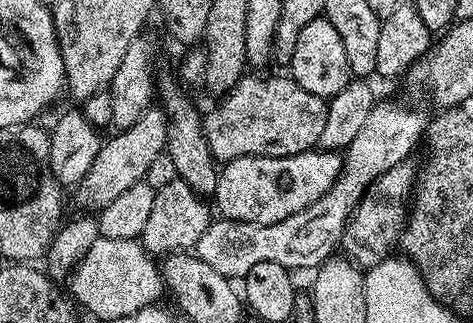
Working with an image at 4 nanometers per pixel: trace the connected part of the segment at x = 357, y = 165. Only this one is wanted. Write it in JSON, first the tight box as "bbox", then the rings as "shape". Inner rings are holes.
{"bbox":[195,101,431,280],"shape":[[[378,101],[371,108],[371,116],[367,116],[367,121],[363,123],[363,129],[351,140],[351,144],[343,151],[343,161],[341,171],[331,184],[331,188],[319,200],[315,200],[303,212],[295,212],[295,216],[287,216],[287,220],[279,220],[279,224],[247,224],[239,220],[218,217],[210,221],[207,232],[199,236],[195,253],[203,260],[203,264],[211,264],[215,272],[219,272],[224,278],[230,280],[241,280],[255,264],[283,264],[291,272],[297,270],[309,270],[323,265],[327,259],[334,257],[338,249],[341,234],[345,231],[345,224],[353,215],[353,209],[361,203],[361,197],[367,192],[367,188],[376,178],[383,176],[395,164],[406,161],[410,157],[409,153],[417,146],[417,141],[422,141],[426,135],[427,127],[431,121],[430,115],[424,114],[421,110],[416,110],[413,106],[404,106],[401,102],[381,102]]]}

